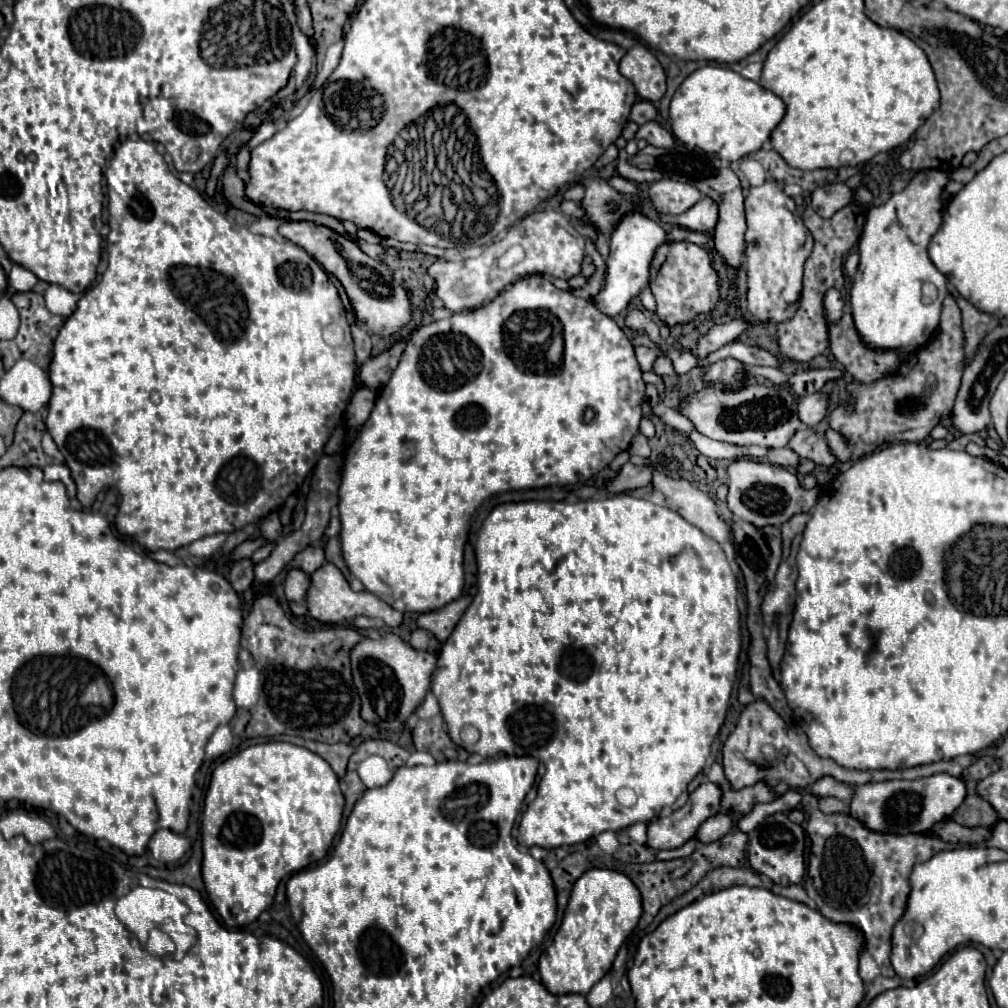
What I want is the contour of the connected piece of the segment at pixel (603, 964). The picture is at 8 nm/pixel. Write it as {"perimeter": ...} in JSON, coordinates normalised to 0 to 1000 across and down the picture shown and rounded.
{"perimeter":[[[607,862],[581,864],[569,876],[562,908],[550,928],[550,938],[546,938],[536,949],[534,961],[542,981],[550,987],[581,987],[605,963],[615,938],[629,924],[635,908],[637,890],[623,868]]]}

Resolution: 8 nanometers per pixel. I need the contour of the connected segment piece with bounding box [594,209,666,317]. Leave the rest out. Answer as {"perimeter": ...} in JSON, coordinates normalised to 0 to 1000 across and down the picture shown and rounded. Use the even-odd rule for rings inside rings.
{"perimeter":[[[625,207],[623,211],[619,211],[619,215],[611,221],[607,233],[605,233],[605,253],[601,257],[601,283],[599,289],[595,289],[589,295],[589,303],[609,314],[615,309],[619,309],[625,301],[627,295],[631,295],[639,283],[643,283],[643,267],[645,267],[645,259],[649,255],[649,249],[661,239],[661,229],[647,217],[643,217],[639,211]]]}

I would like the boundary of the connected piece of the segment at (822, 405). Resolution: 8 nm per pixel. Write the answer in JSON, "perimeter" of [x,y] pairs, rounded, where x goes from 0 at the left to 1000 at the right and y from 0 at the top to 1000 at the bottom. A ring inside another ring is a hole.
{"perimeter":[[[806,390],[794,396],[792,414],[798,422],[810,424],[821,410],[821,390]]]}

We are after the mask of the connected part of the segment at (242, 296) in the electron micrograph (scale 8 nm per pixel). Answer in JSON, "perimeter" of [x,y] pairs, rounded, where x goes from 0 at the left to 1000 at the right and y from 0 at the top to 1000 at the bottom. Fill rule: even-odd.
{"perimeter":[[[141,137],[124,139],[115,148],[103,174],[107,180],[109,209],[107,267],[103,269],[101,279],[79,295],[77,307],[65,316],[54,338],[54,352],[48,366],[52,394],[48,400],[46,422],[48,430],[54,434],[60,449],[63,451],[65,461],[71,465],[77,495],[83,503],[89,503],[95,497],[95,491],[102,483],[113,481],[119,489],[115,517],[117,527],[133,533],[147,547],[175,547],[177,543],[185,543],[204,531],[230,529],[246,519],[254,519],[266,509],[274,507],[290,489],[294,489],[319,453],[321,441],[329,428],[341,418],[341,408],[347,400],[355,372],[351,336],[335,287],[327,281],[325,271],[315,259],[312,259],[312,255],[308,255],[296,243],[276,241],[268,235],[254,233],[240,223],[228,221],[220,211],[208,205],[196,189],[171,174],[153,142]],[[327,322],[335,322],[335,326],[341,328],[341,340],[331,342],[321,336]]]}

